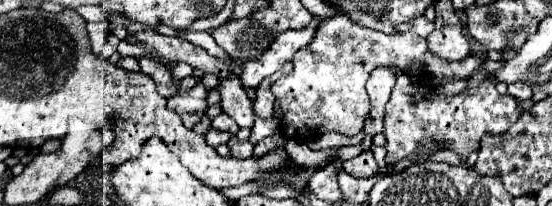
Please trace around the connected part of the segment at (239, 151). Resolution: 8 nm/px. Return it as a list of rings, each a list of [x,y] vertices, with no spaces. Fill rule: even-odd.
[[[230,140],[230,150],[232,150],[232,156],[244,160],[248,156],[252,156],[252,144],[250,142],[236,142],[236,140]]]

